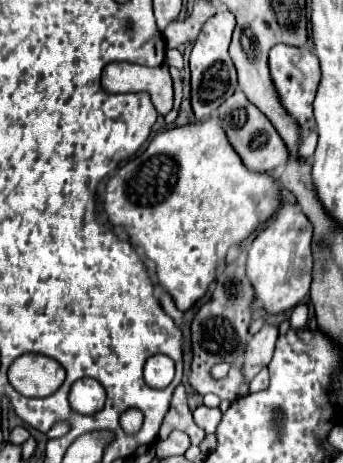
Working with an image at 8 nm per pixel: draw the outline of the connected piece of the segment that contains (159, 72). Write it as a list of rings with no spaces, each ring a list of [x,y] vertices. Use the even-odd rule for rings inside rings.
[[[109,63],[101,73],[101,85],[109,93],[129,93],[129,91],[145,91],[151,95],[151,101],[159,115],[167,115],[173,109],[173,83],[167,65],[159,67],[143,67],[135,63]]]

